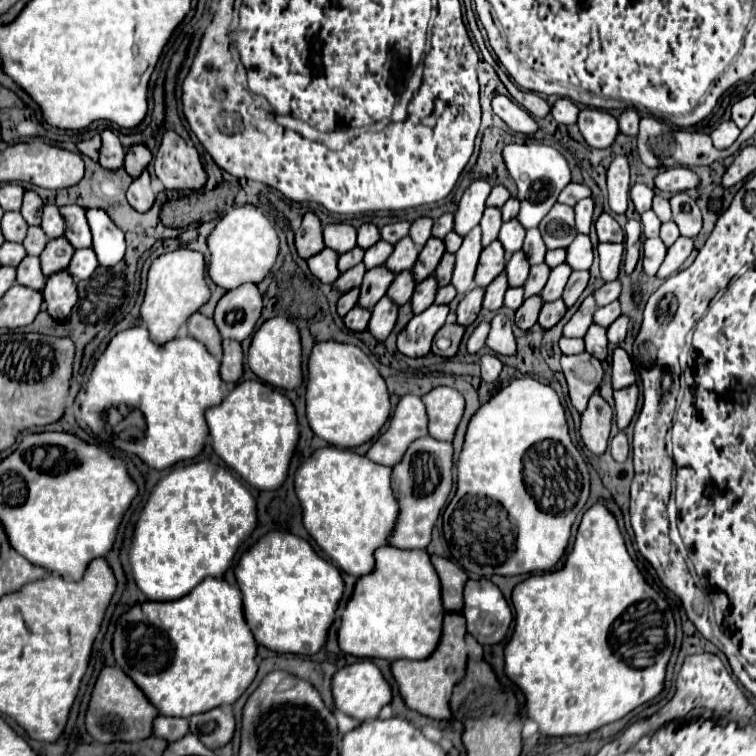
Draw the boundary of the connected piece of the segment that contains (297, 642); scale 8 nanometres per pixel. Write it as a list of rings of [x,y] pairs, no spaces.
[[[276,530],[264,534],[240,556],[234,578],[242,592],[244,620],[260,646],[280,654],[316,654],[324,646],[344,582],[338,568],[320,558],[306,540]]]

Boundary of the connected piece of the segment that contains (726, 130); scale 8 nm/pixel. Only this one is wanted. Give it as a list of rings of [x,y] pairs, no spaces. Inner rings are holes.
[[[728,120],[728,122],[722,122],[722,124],[710,134],[710,138],[712,138],[712,144],[714,144],[718,150],[722,150],[722,148],[732,146],[734,140],[738,138],[738,134],[740,134],[738,126],[736,126],[732,120]]]

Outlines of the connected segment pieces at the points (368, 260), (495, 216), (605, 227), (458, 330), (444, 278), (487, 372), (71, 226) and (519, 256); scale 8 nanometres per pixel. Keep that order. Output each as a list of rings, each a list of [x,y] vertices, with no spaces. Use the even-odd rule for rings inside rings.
[[[378,240],[374,246],[370,246],[366,250],[366,254],[364,254],[364,266],[368,270],[376,268],[376,266],[382,266],[388,260],[388,256],[392,254],[392,248],[394,248],[392,244],[388,244],[384,240]]]
[[[486,208],[484,216],[480,220],[480,228],[482,228],[482,246],[486,248],[490,242],[494,242],[498,238],[498,230],[502,226],[502,218],[500,218],[500,208]]]
[[[602,212],[596,220],[596,234],[598,234],[600,242],[622,242],[624,240],[624,230],[606,212]]]
[[[444,324],[440,330],[438,330],[438,334],[436,334],[436,338],[434,338],[434,344],[432,344],[432,352],[434,354],[438,354],[438,356],[444,356],[444,358],[450,358],[450,356],[454,356],[456,354],[456,350],[458,350],[458,346],[460,346],[460,340],[462,340],[462,336],[464,336],[464,326],[460,326],[460,324]],[[440,338],[446,338],[446,340],[450,340],[450,346],[448,348],[438,348],[438,340]]]
[[[444,254],[436,272],[434,272],[434,278],[438,282],[438,286],[446,286],[450,284],[450,276],[452,276],[452,268],[454,268],[454,256],[452,254]]]
[[[484,354],[480,360],[482,366],[482,380],[484,382],[496,382],[496,378],[502,372],[502,362],[494,354]]]
[[[62,206],[60,214],[66,222],[66,230],[64,230],[64,238],[74,246],[74,248],[88,248],[92,244],[92,236],[88,230],[88,222],[86,222],[86,210],[80,206]]]
[[[514,252],[504,270],[508,276],[508,286],[522,286],[528,278],[528,270],[530,270],[530,264],[526,260],[526,254]]]

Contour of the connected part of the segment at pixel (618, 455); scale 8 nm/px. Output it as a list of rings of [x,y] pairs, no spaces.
[[[618,432],[610,442],[610,454],[616,462],[624,462],[628,458],[628,438],[624,432]]]

